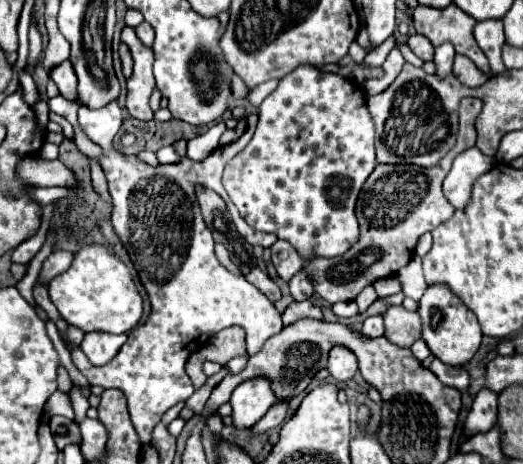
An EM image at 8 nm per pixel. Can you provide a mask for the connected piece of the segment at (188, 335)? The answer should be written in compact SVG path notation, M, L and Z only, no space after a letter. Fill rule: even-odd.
M117 101L105 105L105 109L89 109L87 105L79 105L77 117L85 135L103 149L99 163L107 177L109 193L115 205L111 225L127 249L137 275L143 277L151 313L145 323L137 325L129 333L127 343L119 349L113 361L109 361L109 365L89 365L89 359L81 353L81 349L71 349L71 357L75 367L91 385L117 387L125 393L133 427L141 439L141 445L145 445L151 441L153 425L161 421L161 415L193 395L195 389L185 371L185 363L193 351L199 351L221 329L239 325L247 333L247 353L253 355L261 351L261 345L265 345L269 337L283 329L281 313L255 285L247 283L241 275L213 271L211 259L205 259L203 247L207 225L201 217L195 195L197 185L215 191L225 199L233 219L241 219L221 185L221 173L227 161L235 157L253 137L257 115L247 115L249 125L241 139L217 147L203 161L181 157L177 163L155 167L111 147L111 141L122 124L122 110Z

